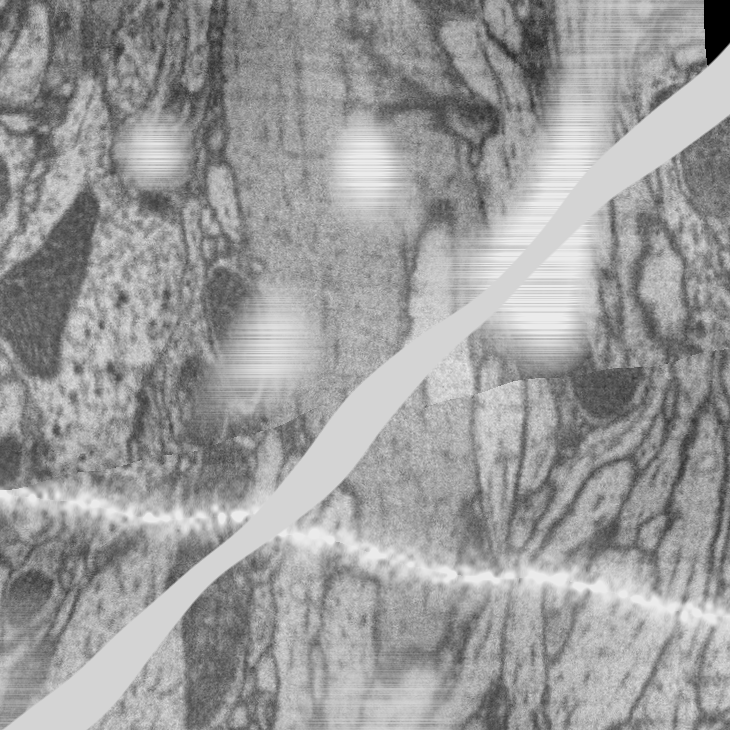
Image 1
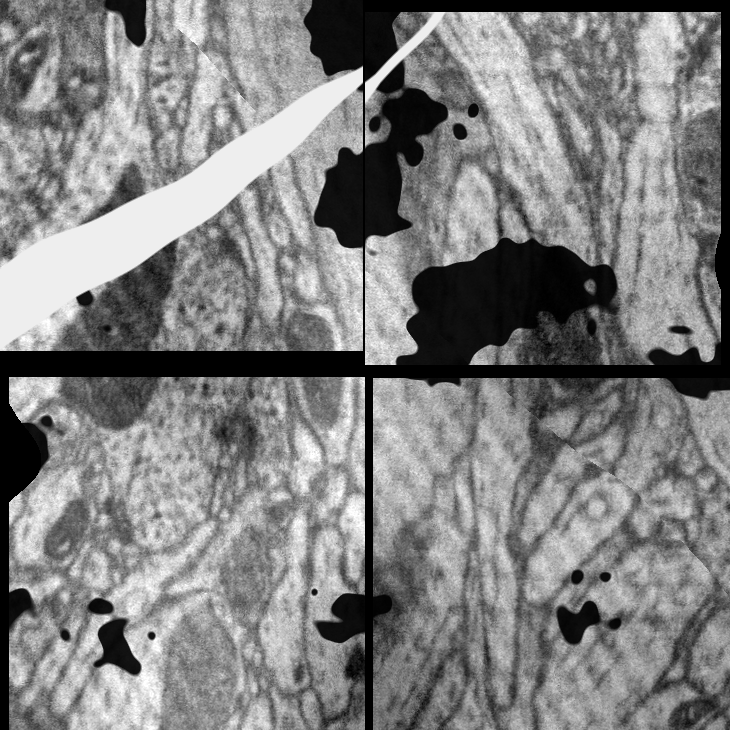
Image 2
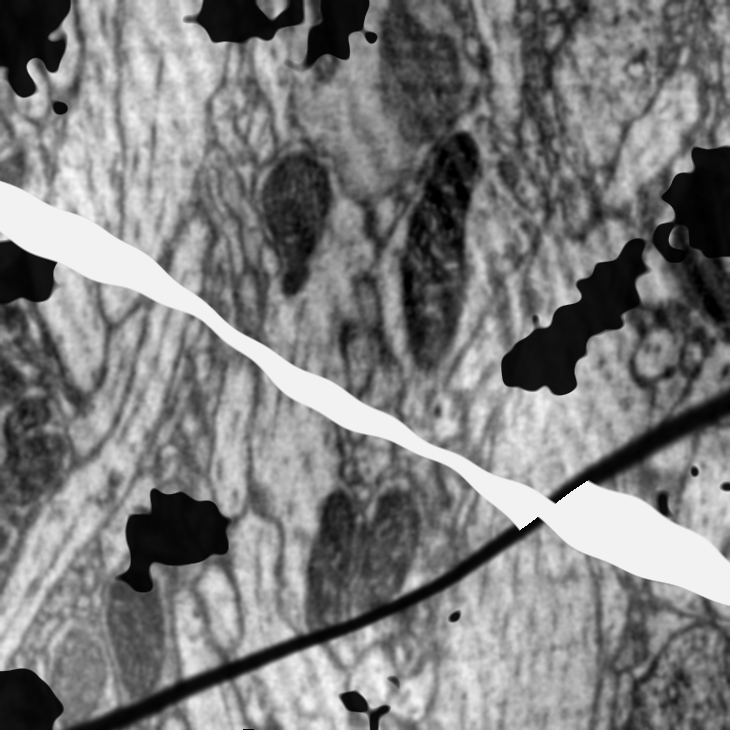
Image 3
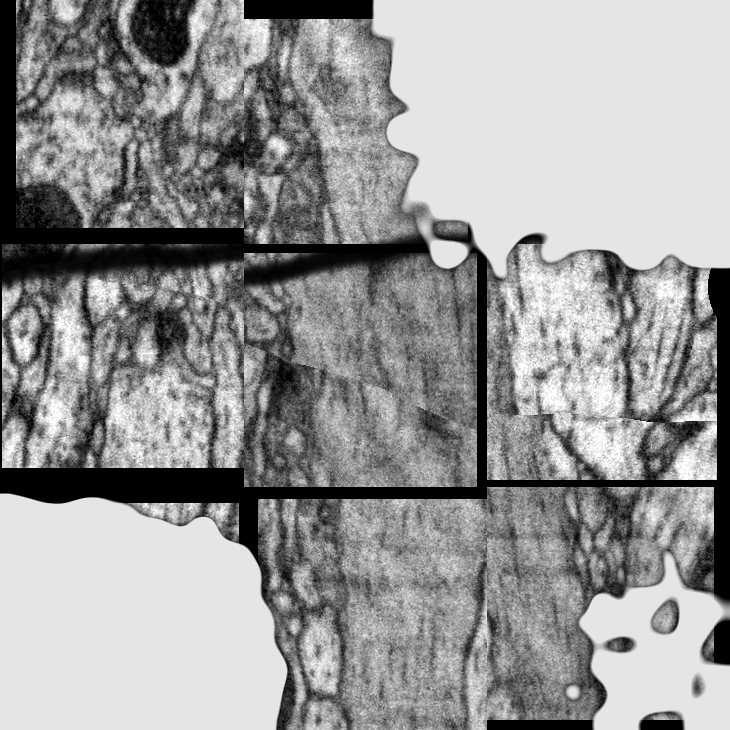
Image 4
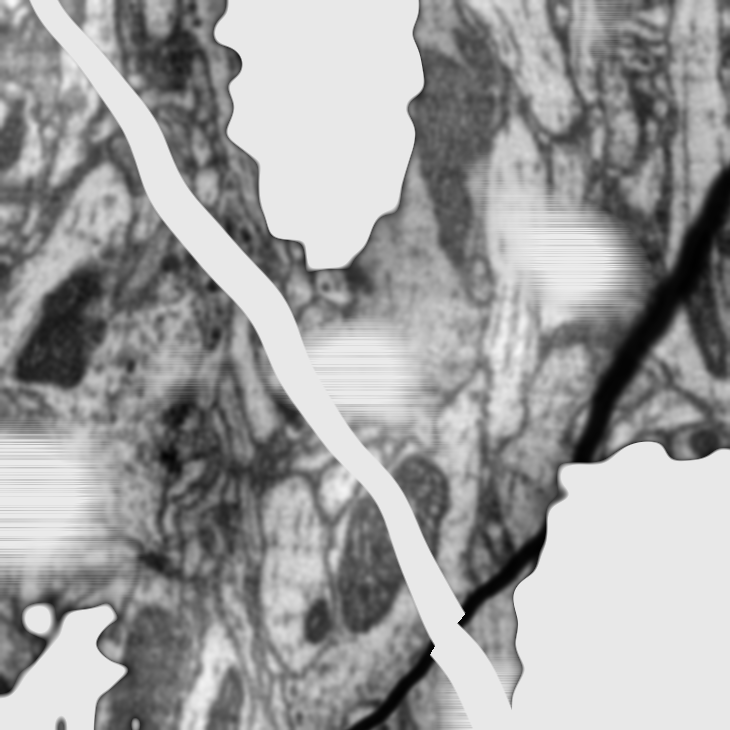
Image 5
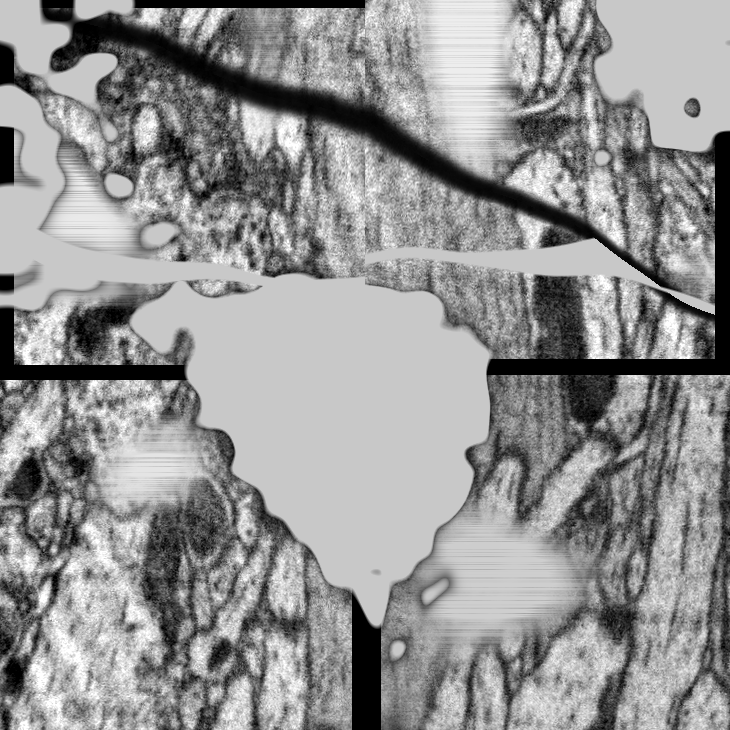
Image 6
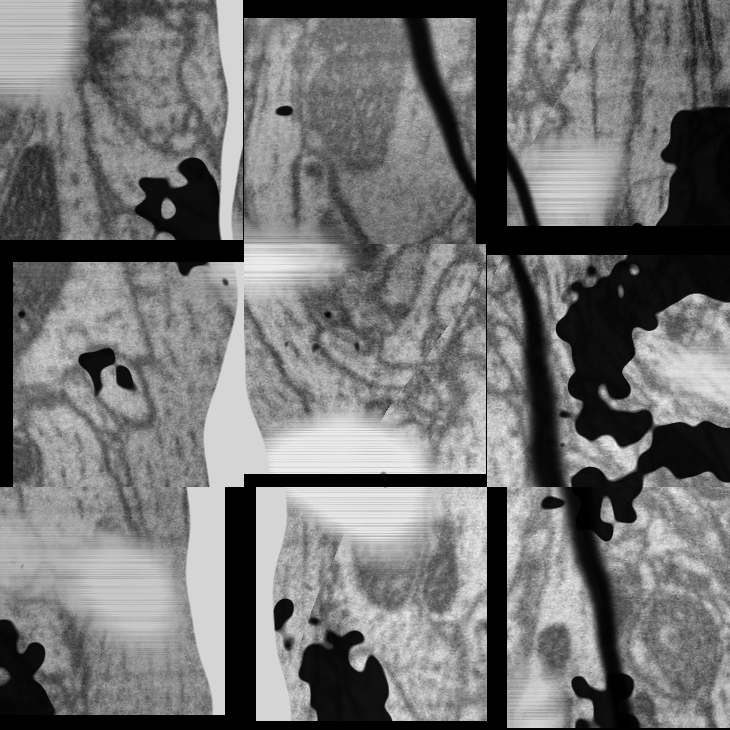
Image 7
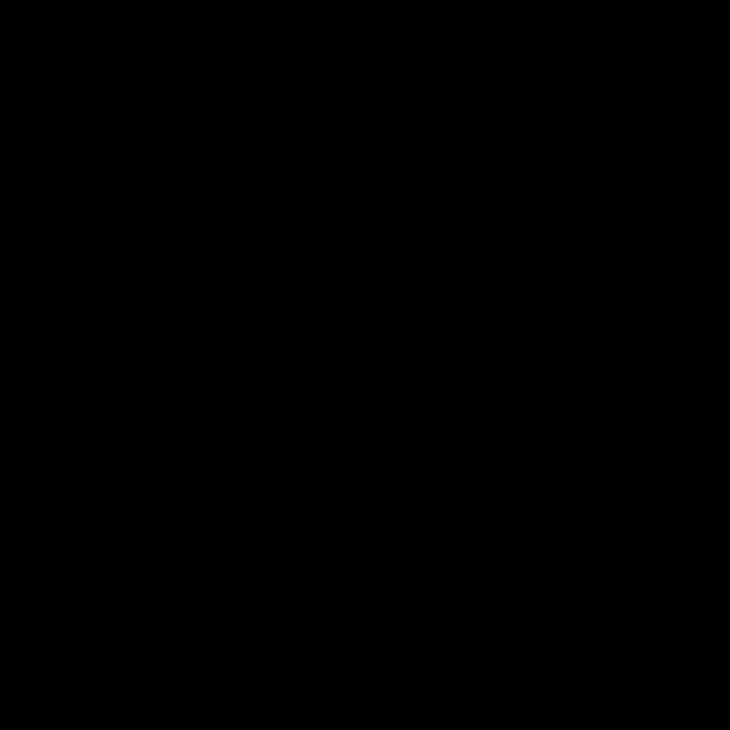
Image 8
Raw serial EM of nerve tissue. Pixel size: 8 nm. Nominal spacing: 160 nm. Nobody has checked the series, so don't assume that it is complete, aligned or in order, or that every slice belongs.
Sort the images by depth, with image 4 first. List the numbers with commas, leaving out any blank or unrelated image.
4, 6, 1, 2, 5, 7, 3

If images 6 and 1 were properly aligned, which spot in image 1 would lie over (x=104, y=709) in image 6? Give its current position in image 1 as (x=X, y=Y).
(x=164, y=704)

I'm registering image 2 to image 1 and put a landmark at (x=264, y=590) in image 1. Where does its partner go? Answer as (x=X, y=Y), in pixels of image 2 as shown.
(x=256, y=627)

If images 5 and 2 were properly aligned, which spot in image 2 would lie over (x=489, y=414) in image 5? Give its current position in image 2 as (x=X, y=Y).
(x=492, y=442)

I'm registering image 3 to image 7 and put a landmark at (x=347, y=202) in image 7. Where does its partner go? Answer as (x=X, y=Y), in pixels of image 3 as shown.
(x=437, y=182)

